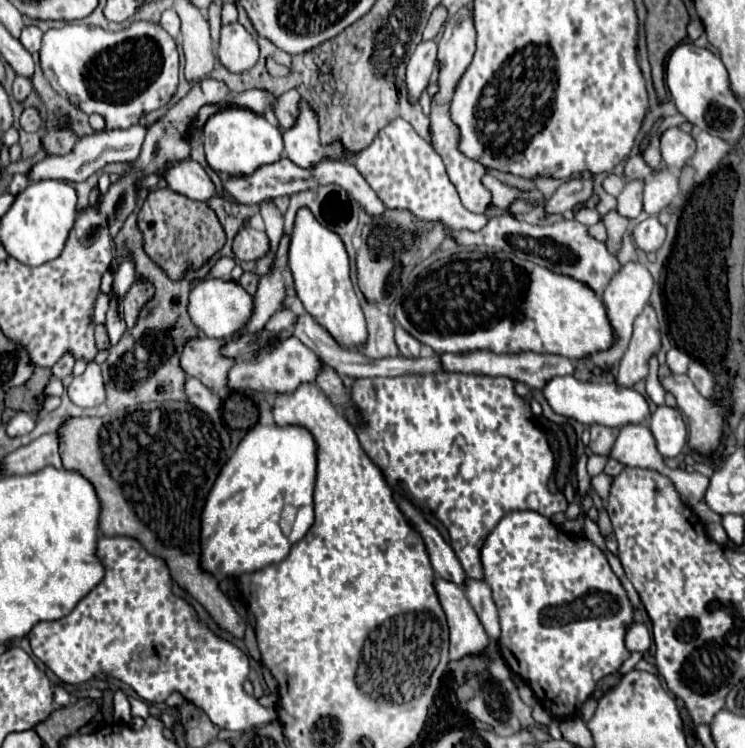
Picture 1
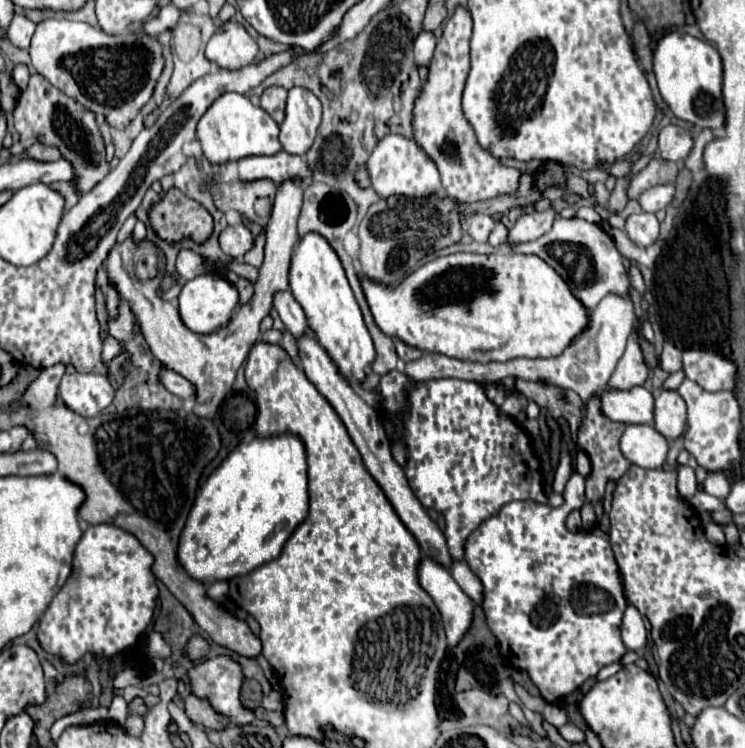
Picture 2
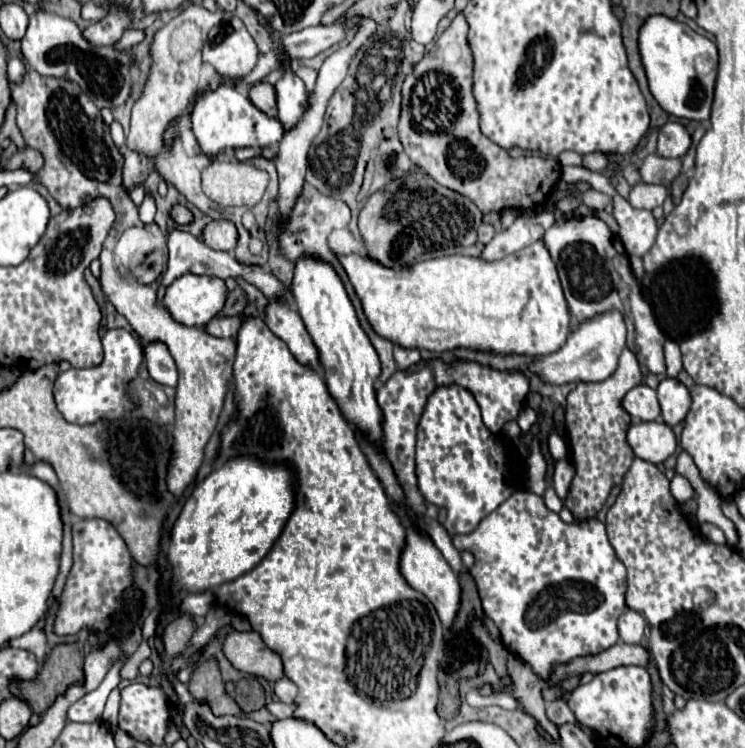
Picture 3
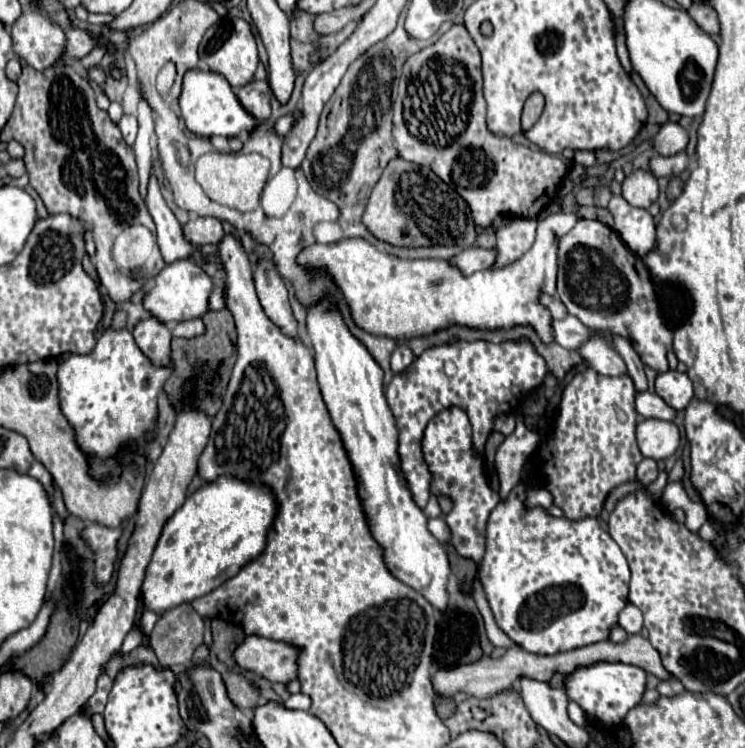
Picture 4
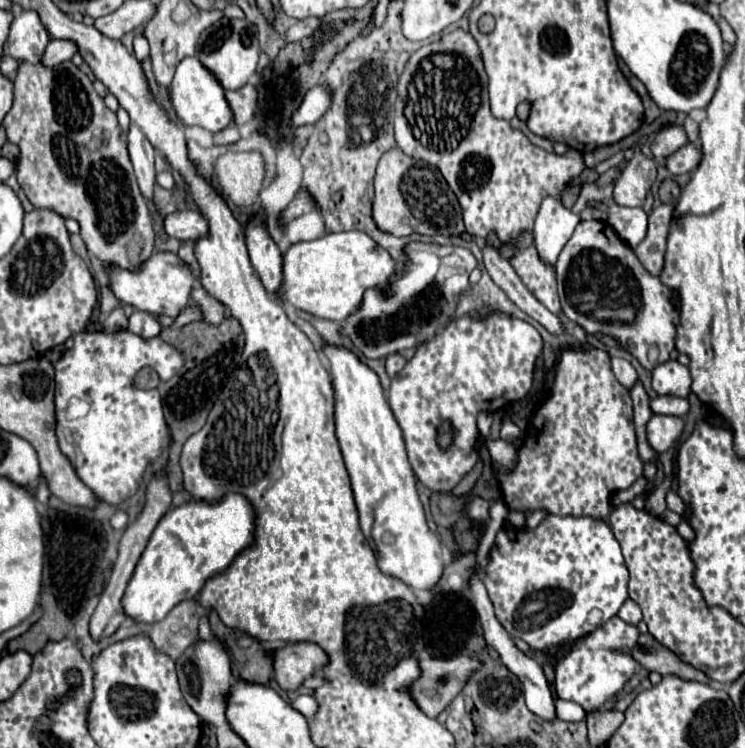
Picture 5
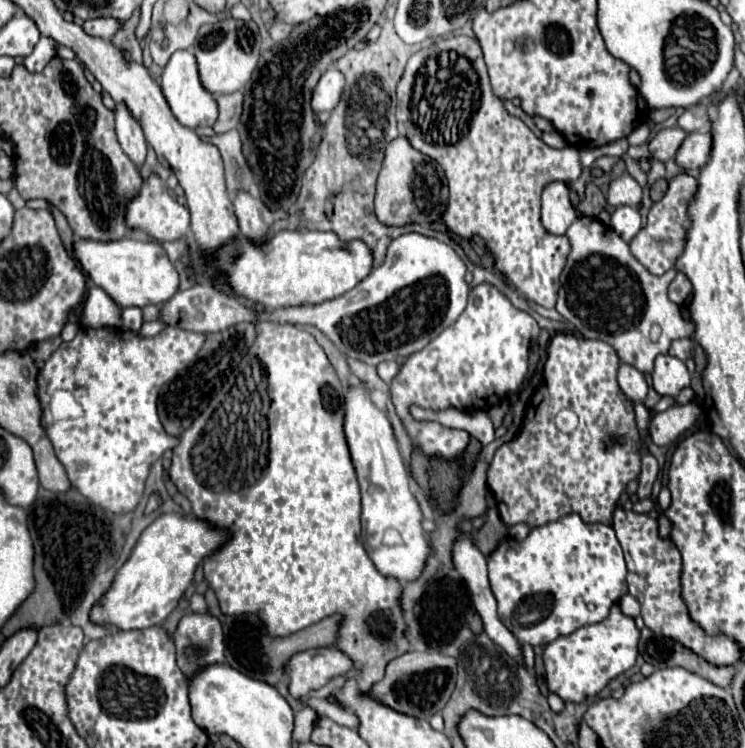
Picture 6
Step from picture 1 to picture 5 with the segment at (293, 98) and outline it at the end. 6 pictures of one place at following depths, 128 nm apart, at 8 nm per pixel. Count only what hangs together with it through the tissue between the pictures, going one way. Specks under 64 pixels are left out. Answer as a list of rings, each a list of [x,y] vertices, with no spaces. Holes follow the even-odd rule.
[[[246,84],[240,90],[226,92],[226,100],[232,108],[234,124],[250,122],[256,116],[256,86]]]

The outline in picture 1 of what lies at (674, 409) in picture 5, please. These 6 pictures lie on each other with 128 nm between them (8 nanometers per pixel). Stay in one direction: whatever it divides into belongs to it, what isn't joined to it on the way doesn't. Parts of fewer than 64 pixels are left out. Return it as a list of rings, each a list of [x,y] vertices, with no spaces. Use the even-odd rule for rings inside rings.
[[[558,376],[544,386],[544,396],[556,414],[574,418],[586,426],[602,424],[602,426],[622,428],[626,424],[640,424],[650,416],[646,398],[632,388],[618,386],[614,380],[578,382],[574,376]]]

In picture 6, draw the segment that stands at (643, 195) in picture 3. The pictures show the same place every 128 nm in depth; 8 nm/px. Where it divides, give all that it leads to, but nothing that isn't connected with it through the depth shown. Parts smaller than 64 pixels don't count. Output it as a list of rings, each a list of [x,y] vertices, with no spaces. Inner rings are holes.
[[[628,172],[610,182],[610,188],[606,194],[606,202],[610,206],[620,206],[620,204],[638,206],[640,200],[642,200],[642,188]]]

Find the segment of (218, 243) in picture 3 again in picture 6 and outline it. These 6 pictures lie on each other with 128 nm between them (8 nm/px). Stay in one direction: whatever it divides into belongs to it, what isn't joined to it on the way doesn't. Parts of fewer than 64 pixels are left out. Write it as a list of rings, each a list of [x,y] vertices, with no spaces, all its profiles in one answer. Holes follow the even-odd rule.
[[[150,174],[142,180],[140,192],[126,206],[126,224],[128,228],[140,230],[158,242],[170,242],[186,234],[186,228],[190,226],[190,212],[168,194],[168,188],[158,174]]]

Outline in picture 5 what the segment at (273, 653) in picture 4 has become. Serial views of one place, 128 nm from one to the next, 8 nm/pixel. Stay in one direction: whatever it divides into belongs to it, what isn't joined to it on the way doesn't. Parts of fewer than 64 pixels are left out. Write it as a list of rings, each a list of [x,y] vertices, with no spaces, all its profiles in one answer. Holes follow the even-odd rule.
[[[298,642],[274,652],[274,678],[282,690],[298,690],[302,682],[328,664],[328,654],[314,642]]]

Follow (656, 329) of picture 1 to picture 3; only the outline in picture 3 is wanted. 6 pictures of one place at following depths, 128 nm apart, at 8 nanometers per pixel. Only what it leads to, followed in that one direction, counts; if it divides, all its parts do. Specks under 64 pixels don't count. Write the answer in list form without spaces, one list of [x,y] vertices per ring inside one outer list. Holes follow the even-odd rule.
[[[624,348],[618,370],[608,380],[596,384],[576,384],[576,388],[566,398],[566,430],[574,478],[564,506],[574,514],[576,520],[594,518],[604,506],[612,486],[622,484],[626,472],[634,462],[634,452],[626,442],[626,432],[632,424],[632,418],[628,416],[628,412],[624,412],[624,408],[620,408],[620,400],[634,386],[638,386],[642,378],[644,374],[636,356],[628,348]]]

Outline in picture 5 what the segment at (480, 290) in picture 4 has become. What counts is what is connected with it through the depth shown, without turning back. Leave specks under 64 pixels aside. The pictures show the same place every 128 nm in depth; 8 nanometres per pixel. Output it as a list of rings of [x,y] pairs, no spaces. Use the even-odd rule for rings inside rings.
[[[544,198],[534,224],[534,240],[540,258],[554,264],[578,222],[578,214],[568,210],[560,198]],[[330,232],[324,238],[316,238],[310,242],[296,242],[292,244],[282,256],[282,286],[274,294],[278,300],[288,300],[296,310],[310,312],[314,316],[322,316],[334,322],[344,322],[348,314],[352,314],[362,300],[366,288],[386,288],[388,280],[396,272],[394,260],[388,256],[384,248],[380,248],[368,234],[364,232]]]

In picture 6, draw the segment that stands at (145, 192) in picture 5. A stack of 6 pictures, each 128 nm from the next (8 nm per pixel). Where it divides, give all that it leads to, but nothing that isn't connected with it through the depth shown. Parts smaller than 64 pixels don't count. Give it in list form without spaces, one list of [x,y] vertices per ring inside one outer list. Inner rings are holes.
[[[118,102],[114,108],[114,128],[122,150],[136,166],[142,166],[146,158],[146,138],[142,134],[138,120],[130,114],[124,102]]]

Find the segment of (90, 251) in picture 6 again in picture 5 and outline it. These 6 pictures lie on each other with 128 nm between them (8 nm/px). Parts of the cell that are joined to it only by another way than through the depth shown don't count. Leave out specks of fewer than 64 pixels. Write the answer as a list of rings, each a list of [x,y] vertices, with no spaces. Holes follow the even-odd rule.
[[[154,252],[136,270],[126,270],[116,264],[102,264],[102,270],[108,276],[108,286],[120,304],[136,306],[136,310],[150,314],[166,314],[172,318],[176,318],[176,314],[188,306],[194,276],[190,268],[172,252]]]

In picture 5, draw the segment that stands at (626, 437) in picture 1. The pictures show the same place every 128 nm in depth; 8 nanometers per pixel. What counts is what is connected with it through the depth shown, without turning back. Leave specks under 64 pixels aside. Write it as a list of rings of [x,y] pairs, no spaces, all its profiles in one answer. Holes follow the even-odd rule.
[[[652,416],[648,422],[648,442],[656,452],[666,452],[672,448],[684,430],[684,420],[680,416]]]

